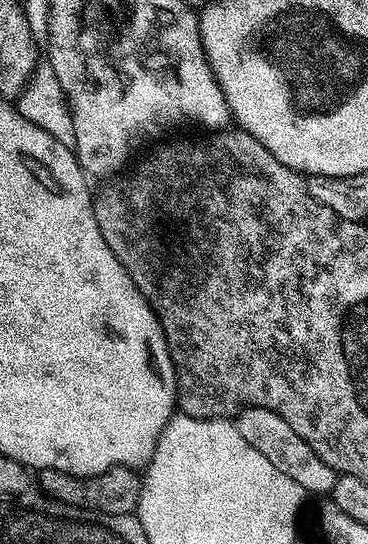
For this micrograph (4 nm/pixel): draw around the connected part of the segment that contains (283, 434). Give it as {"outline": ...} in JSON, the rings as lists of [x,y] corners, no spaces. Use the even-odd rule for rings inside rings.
{"outline":[[[244,406],[238,411],[233,423],[240,436],[244,436],[244,440],[248,440],[248,444],[252,444],[260,456],[268,456],[268,460],[272,460],[272,464],[276,464],[284,476],[292,476],[292,480],[296,480],[296,484],[300,484],[307,495],[329,495],[333,491],[339,475],[328,464],[324,464],[324,460],[320,460],[320,456],[316,456],[316,452],[312,452],[312,448],[308,448],[308,444],[300,440],[292,428],[288,428],[288,423],[276,416],[276,412],[259,406]]]}

